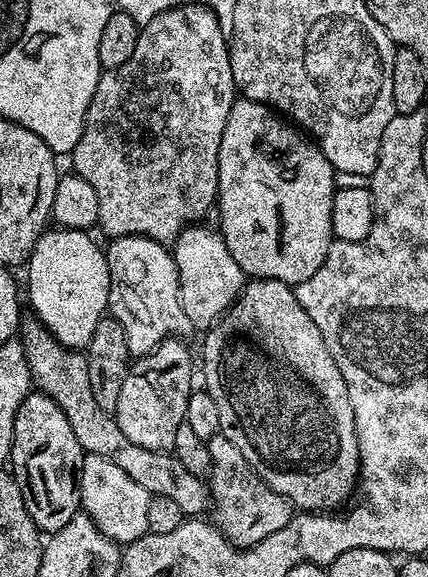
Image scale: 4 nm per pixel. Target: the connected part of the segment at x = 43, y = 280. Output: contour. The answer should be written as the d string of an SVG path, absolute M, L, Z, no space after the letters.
M48 228L33 247L31 257L25 263L27 285L25 281L25 301L31 304L30 312L46 327L55 340L67 349L86 350L93 339L93 327L108 312L107 300L111 290L109 263L106 252L91 238L90 232L81 229Z

